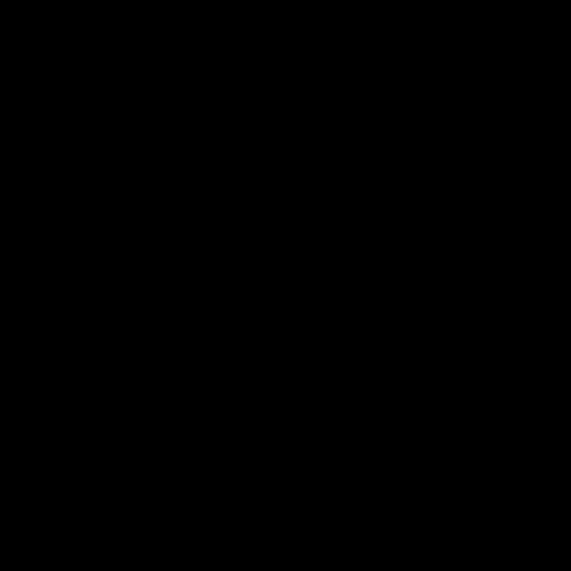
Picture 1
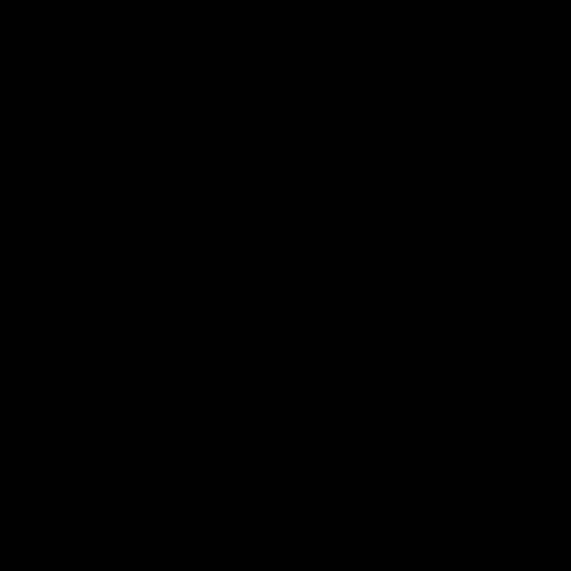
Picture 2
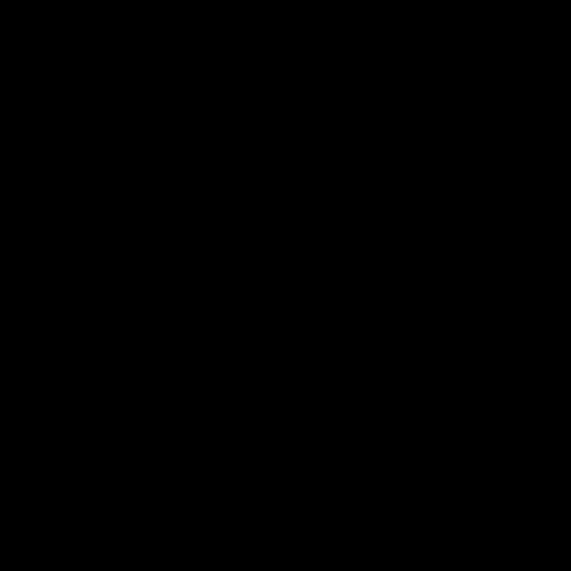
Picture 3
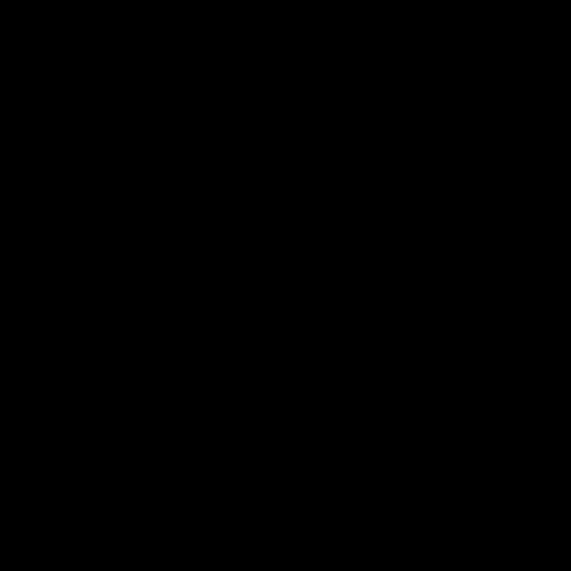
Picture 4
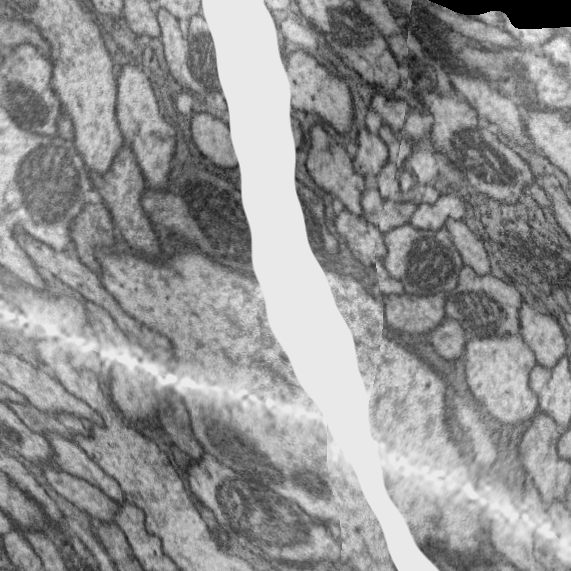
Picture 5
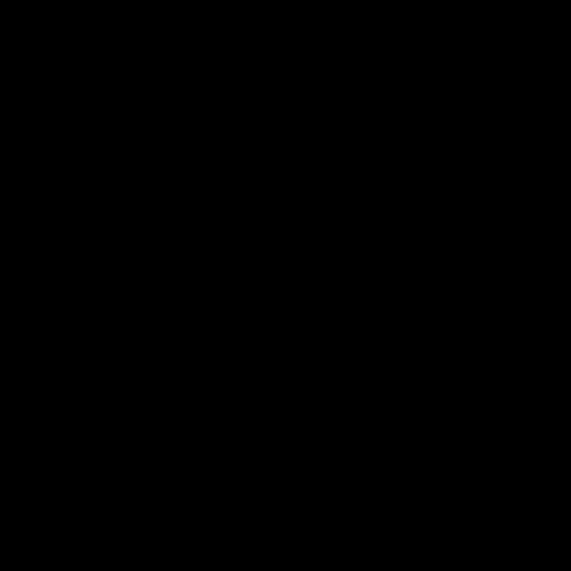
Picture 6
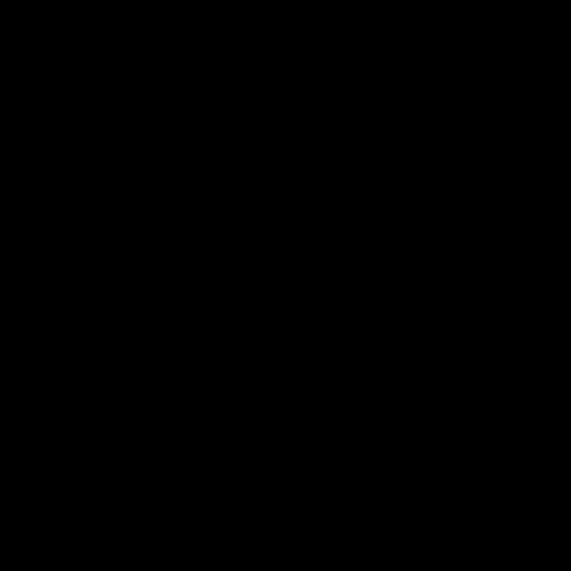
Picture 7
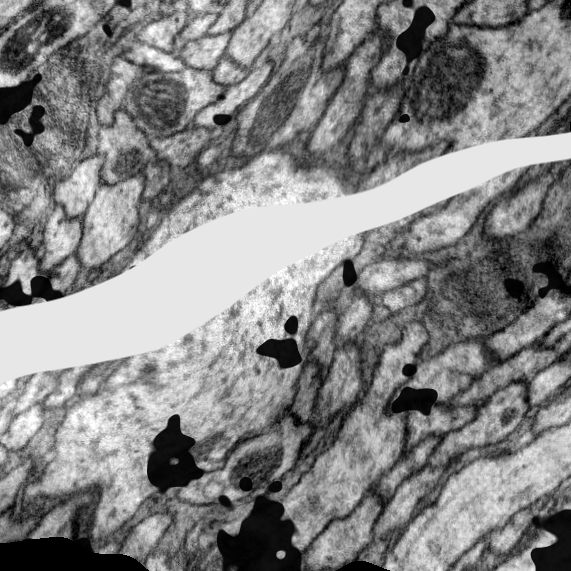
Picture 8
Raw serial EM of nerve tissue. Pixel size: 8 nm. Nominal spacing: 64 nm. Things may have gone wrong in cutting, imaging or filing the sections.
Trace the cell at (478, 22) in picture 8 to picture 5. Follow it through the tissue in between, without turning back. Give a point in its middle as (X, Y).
(23, 81)

